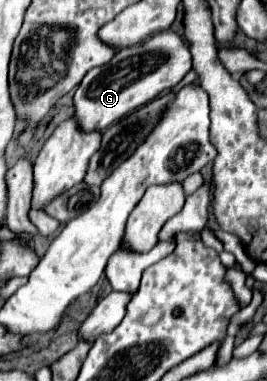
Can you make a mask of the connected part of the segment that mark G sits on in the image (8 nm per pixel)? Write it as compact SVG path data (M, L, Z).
M158 32L146 42L120 50L114 58L98 68L92 68L74 94L74 120L82 132L102 132L126 114L152 102L164 90L174 88L192 70L192 56L182 38L172 32Z

